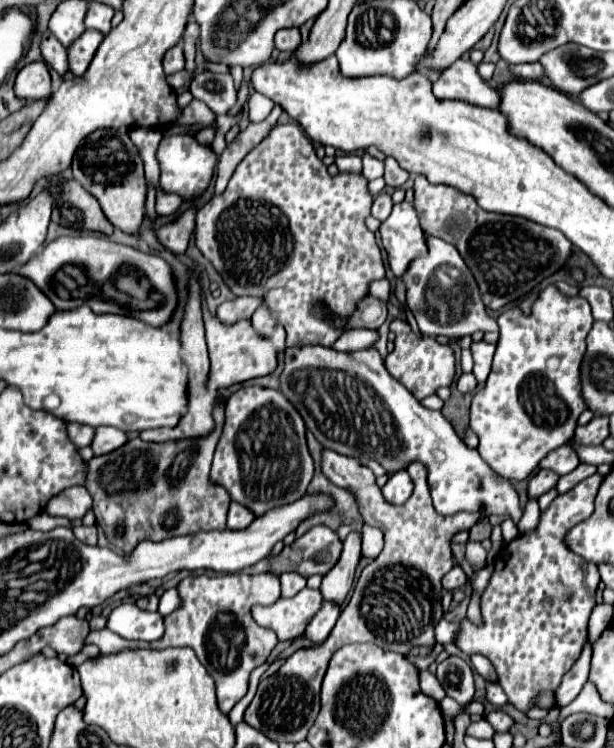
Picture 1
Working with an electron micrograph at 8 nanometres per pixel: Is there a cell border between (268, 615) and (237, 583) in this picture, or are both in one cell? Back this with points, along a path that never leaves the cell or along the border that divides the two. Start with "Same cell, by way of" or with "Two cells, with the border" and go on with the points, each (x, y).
Two cells, with the border (280, 644), (275, 632), (255, 622), (251, 614), (251, 608), (254, 605), (275, 603), (281, 597)

